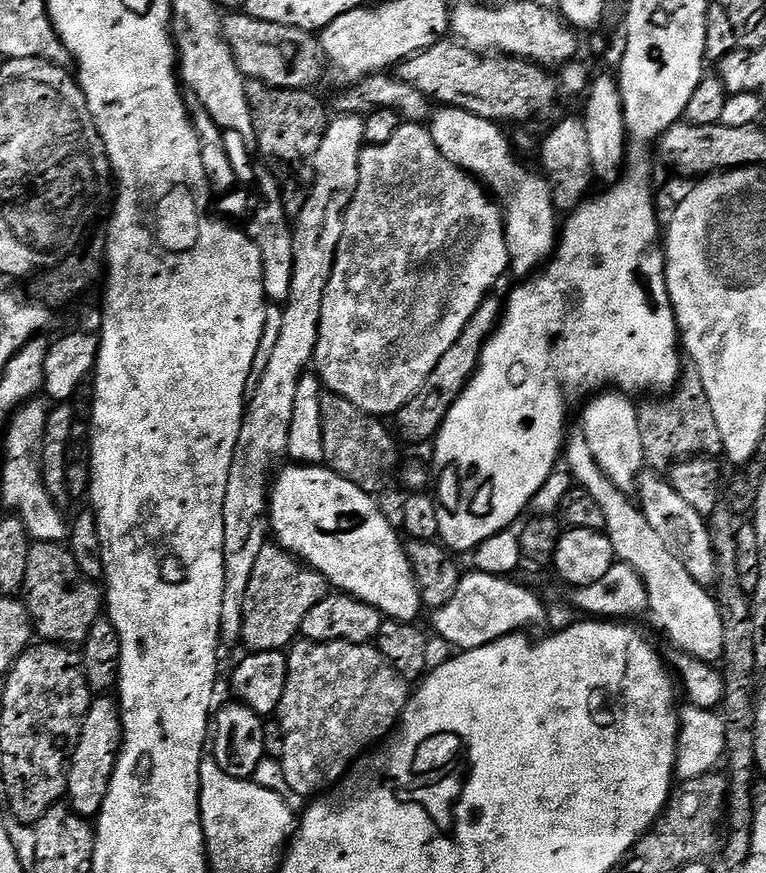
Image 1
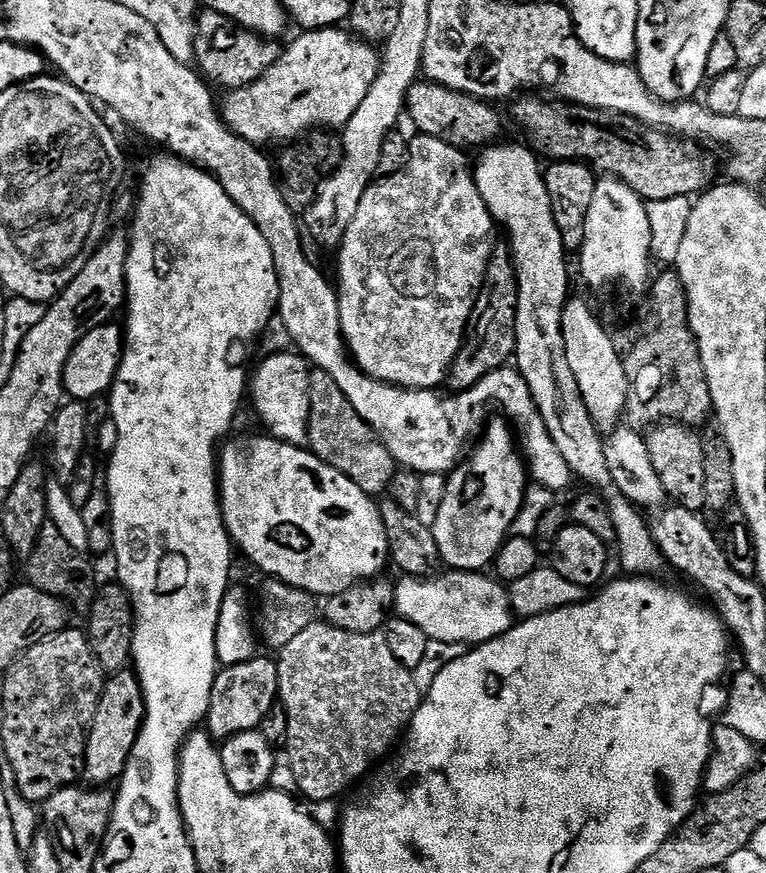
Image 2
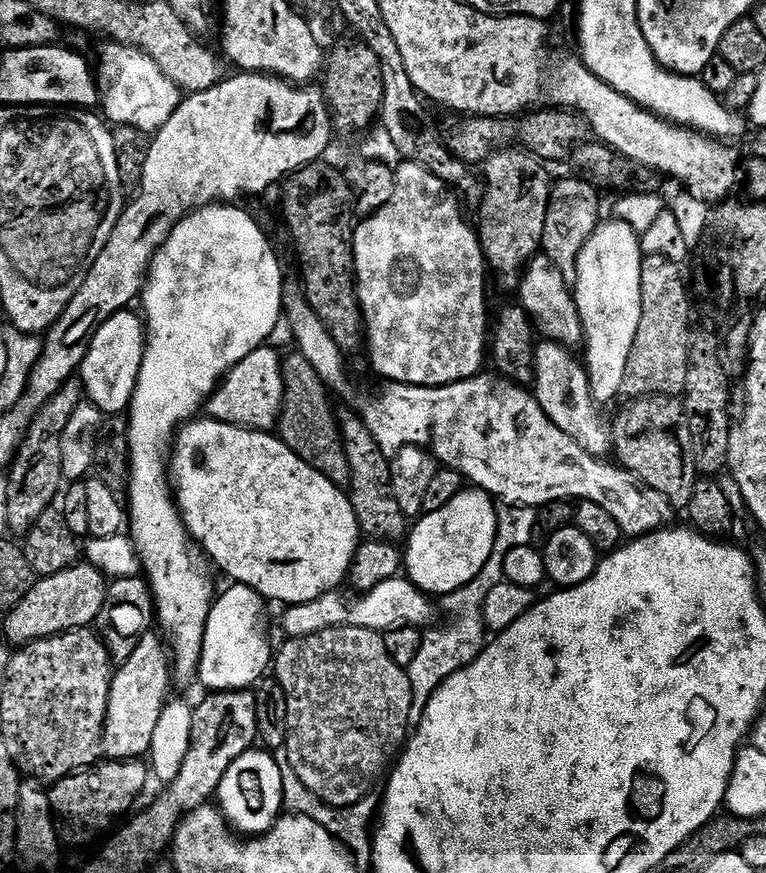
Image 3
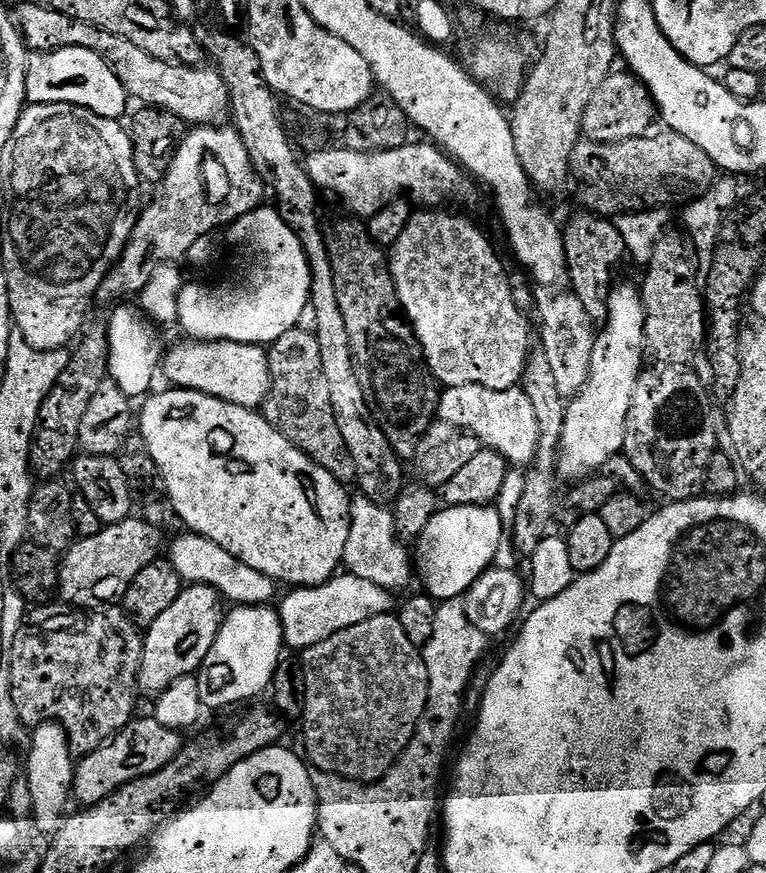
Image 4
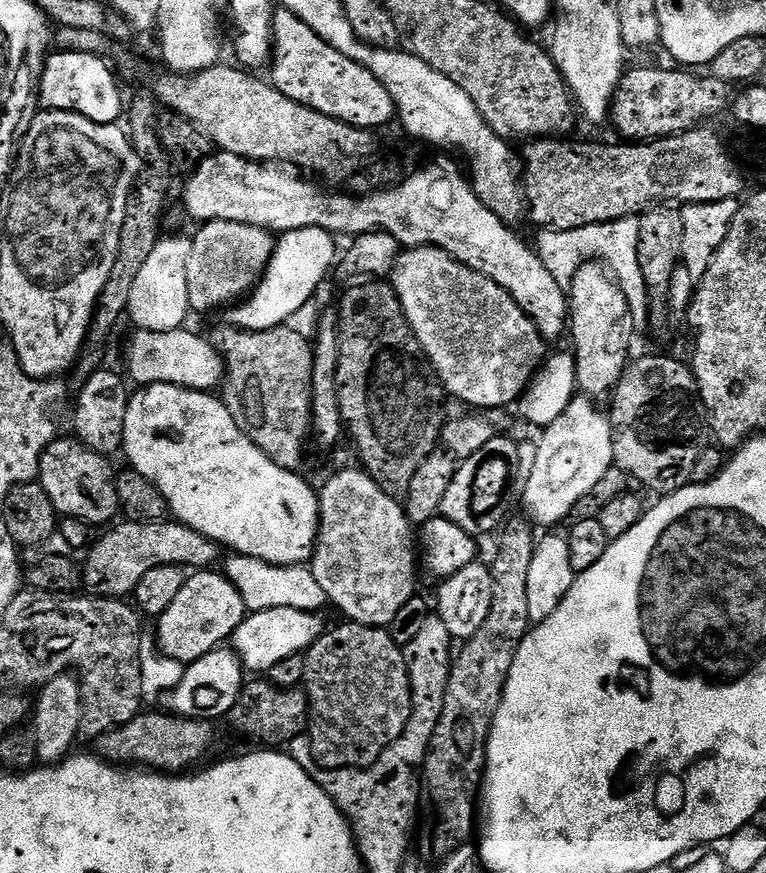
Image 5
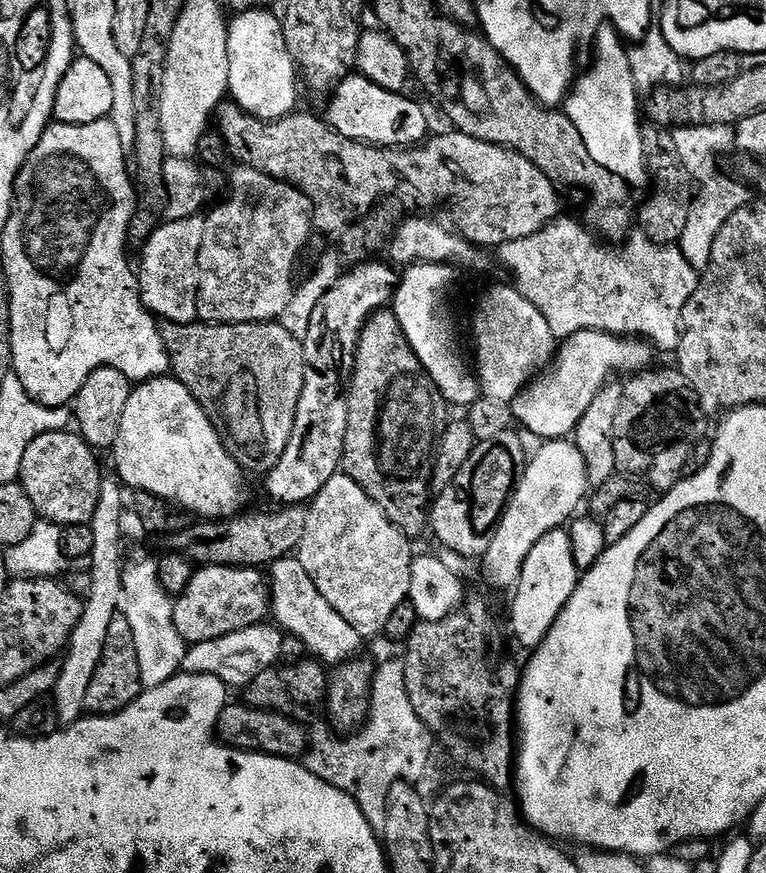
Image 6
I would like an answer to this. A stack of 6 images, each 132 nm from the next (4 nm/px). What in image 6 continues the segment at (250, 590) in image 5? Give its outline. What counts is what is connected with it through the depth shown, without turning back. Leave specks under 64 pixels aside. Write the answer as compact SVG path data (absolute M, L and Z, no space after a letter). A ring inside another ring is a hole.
M285 558L270 565L270 616L287 635L301 639L307 651L325 665L343 664L359 653L356 651L362 638L358 630L322 598L318 586L314 586L310 574L306 574L306 566L302 566L298 558Z

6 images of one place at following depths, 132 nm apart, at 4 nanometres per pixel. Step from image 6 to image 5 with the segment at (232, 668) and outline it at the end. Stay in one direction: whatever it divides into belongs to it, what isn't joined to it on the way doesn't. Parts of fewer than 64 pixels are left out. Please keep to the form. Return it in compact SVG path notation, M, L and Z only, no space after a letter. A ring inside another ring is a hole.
M289 608L253 612L245 615L244 621L236 627L236 631L230 637L230 644L239 656L241 665L249 673L268 674L284 659L307 653L312 643L326 631L326 623L324 624L322 617L323 615L315 612L303 612Z

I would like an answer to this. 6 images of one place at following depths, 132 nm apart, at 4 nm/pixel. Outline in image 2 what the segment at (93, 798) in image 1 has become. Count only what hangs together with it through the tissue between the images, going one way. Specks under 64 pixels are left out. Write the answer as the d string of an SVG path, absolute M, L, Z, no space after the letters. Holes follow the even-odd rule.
M125 670L107 677L104 693L96 707L96 717L86 733L82 757L82 776L92 786L112 786L126 770L130 750L144 725L144 691L135 671Z

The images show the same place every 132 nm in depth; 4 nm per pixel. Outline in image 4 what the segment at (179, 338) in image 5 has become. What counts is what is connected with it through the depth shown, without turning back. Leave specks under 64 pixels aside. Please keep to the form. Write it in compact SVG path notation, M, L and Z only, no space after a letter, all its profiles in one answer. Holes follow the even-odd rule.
M210 340L207 342L184 342L162 360L162 376L169 380L169 385L187 388L190 392L201 392L219 400L230 402L234 406L242 406L253 410L259 409L268 396L268 387L272 384L269 372L268 353L258 344L239 344L225 340Z

